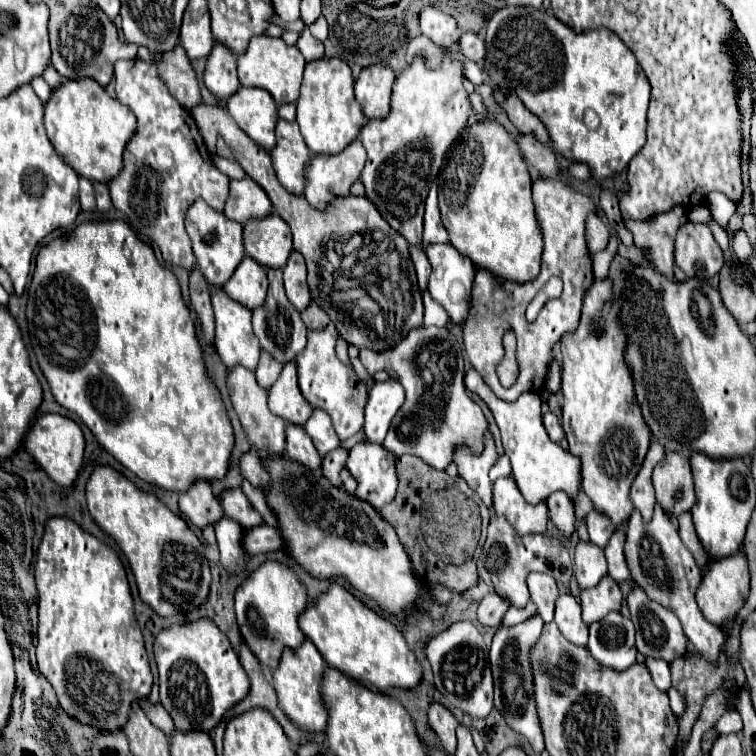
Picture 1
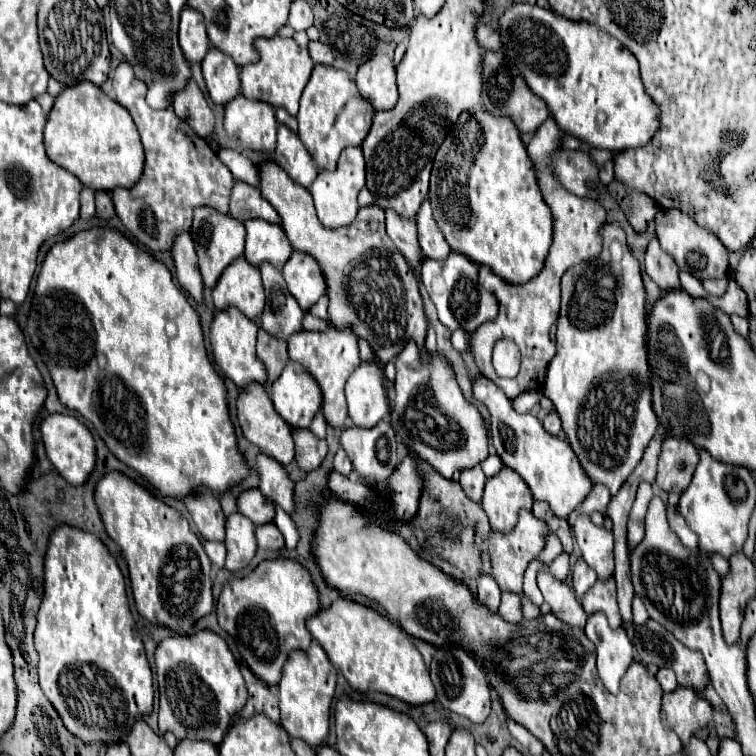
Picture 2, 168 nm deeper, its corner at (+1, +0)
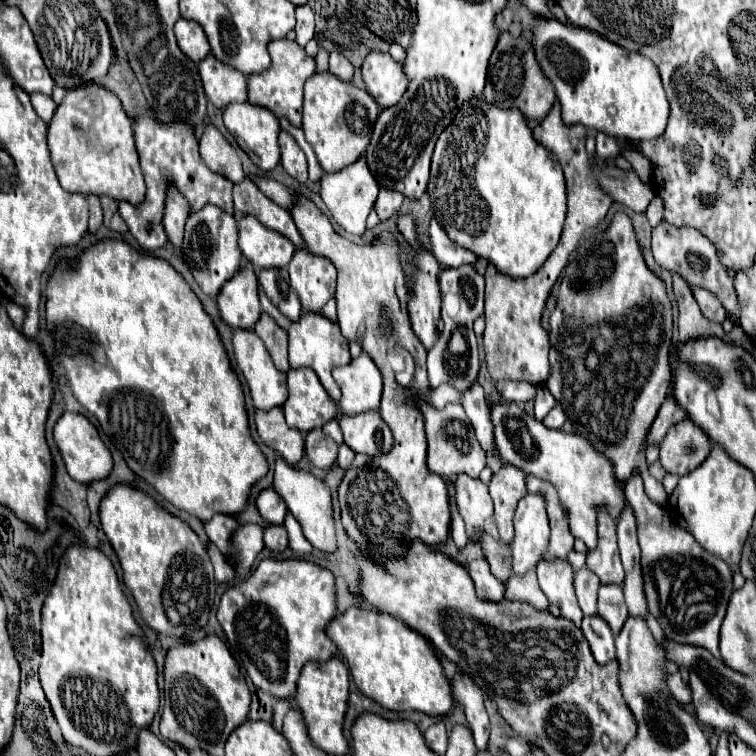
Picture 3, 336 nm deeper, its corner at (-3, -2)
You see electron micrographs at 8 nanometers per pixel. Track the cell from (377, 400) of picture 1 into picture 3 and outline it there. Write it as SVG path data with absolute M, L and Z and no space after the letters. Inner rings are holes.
M360 352L360 356L352 358L348 366L336 366L332 376L342 392L338 406L344 414L352 416L364 410L378 410L382 396L382 376L366 352Z

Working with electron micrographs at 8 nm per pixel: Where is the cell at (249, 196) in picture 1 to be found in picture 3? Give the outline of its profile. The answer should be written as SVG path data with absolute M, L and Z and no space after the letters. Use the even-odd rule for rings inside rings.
M242 180L234 184L232 198L236 212L258 218L266 228L284 234L296 248L304 248L304 240L296 230L290 212L278 206L276 202L272 202L268 196L264 196L252 180Z

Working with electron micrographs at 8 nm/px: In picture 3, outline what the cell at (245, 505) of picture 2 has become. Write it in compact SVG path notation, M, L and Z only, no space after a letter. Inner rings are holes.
M274 488L262 490L256 500L256 506L258 506L260 516L268 524L284 524L284 518L288 514L288 506L284 504L284 500L280 500L280 494Z

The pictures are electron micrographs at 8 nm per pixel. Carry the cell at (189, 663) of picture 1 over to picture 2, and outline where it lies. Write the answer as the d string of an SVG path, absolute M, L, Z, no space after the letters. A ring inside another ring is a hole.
M212 630L164 638L156 646L156 672L160 688L160 730L170 730L178 740L192 738L220 744L230 718L248 700L244 678L224 638Z

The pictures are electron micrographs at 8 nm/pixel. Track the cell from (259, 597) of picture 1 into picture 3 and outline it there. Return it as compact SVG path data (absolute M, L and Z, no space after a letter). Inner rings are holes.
M262 560L242 584L224 592L218 606L218 622L254 686L274 698L292 698L306 662L336 656L336 646L326 636L326 626L336 616L334 588L332 572L318 564Z

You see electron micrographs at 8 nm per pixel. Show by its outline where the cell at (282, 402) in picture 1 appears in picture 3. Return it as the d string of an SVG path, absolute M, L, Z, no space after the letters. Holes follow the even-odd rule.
M310 368L288 372L288 400L282 406L288 426L302 434L322 428L336 418L338 404L326 394L318 376Z

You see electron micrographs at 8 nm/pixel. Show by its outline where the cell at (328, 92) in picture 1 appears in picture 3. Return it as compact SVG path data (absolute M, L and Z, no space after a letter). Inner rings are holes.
M314 74L306 80L302 130L324 172L338 172L364 156L378 114L380 106L366 90L342 82L334 74Z

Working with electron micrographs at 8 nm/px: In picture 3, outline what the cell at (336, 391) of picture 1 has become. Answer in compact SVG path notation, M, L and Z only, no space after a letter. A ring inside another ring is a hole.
M304 312L298 322L292 322L288 328L288 362L290 368L312 368L328 392L332 400L340 398L340 390L336 382L332 380L332 368L334 366L344 366L350 362L350 350L348 350L348 340L342 336L340 326L330 322L326 316L316 314L316 312Z

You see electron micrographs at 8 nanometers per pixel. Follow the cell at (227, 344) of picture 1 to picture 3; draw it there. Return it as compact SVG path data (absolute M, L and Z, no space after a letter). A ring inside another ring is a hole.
M234 330L232 344L234 344L234 354L236 354L238 368L242 370L244 378L246 378L246 384L248 384L248 388L250 388L250 396L252 396L254 406L260 408L260 410L268 410L268 408L282 406L284 400L288 398L286 374L280 372L280 370L272 364L272 358L270 358L268 350L264 348L264 342L262 342L252 330Z

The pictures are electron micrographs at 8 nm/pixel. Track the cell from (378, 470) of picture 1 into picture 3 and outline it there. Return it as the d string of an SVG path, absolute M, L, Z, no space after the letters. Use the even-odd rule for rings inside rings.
M364 412L360 416L342 416L338 422L344 434L344 442L354 452L376 456L388 452L392 446L390 428L380 418L378 412Z

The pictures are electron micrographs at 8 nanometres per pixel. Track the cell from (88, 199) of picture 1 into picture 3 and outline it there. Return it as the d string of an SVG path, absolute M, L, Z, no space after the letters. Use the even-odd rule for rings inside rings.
M88 194L86 196L88 206L90 206L90 222L88 222L88 232L96 232L102 226L102 208L100 208L100 200L96 194Z

